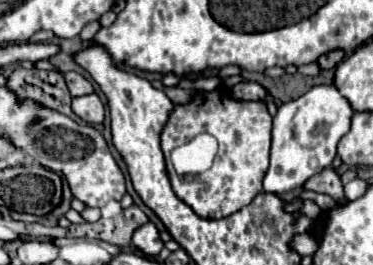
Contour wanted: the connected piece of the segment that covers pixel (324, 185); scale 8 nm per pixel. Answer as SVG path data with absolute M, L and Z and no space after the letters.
M327 167L323 173L311 177L307 183L305 183L305 189L311 189L311 191L317 191L317 193L327 193L331 195L335 201L343 199L343 185L341 185L341 179L339 175L335 173L333 167Z

